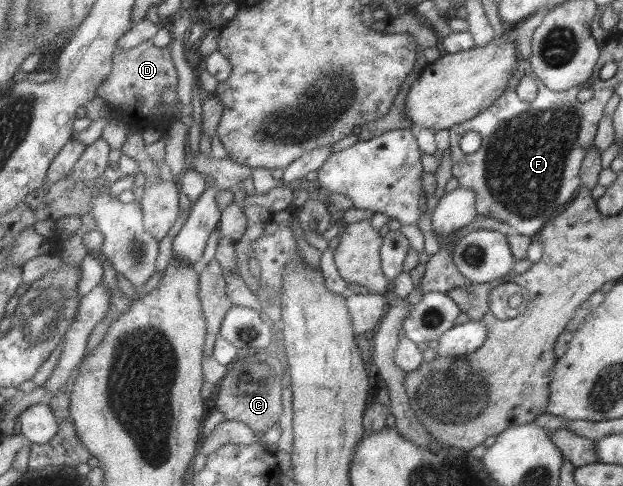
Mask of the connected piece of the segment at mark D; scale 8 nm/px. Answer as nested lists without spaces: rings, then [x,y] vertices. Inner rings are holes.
[[[147,40],[125,52],[116,50],[111,56],[111,61],[111,72],[107,78],[101,80],[101,84],[95,90],[95,95],[104,100],[109,107],[115,108],[121,121],[130,130],[157,128],[164,132],[172,122],[180,121],[179,109],[173,111],[159,104],[164,88],[176,92],[177,81],[179,81],[167,47],[155,47],[151,41]]]

